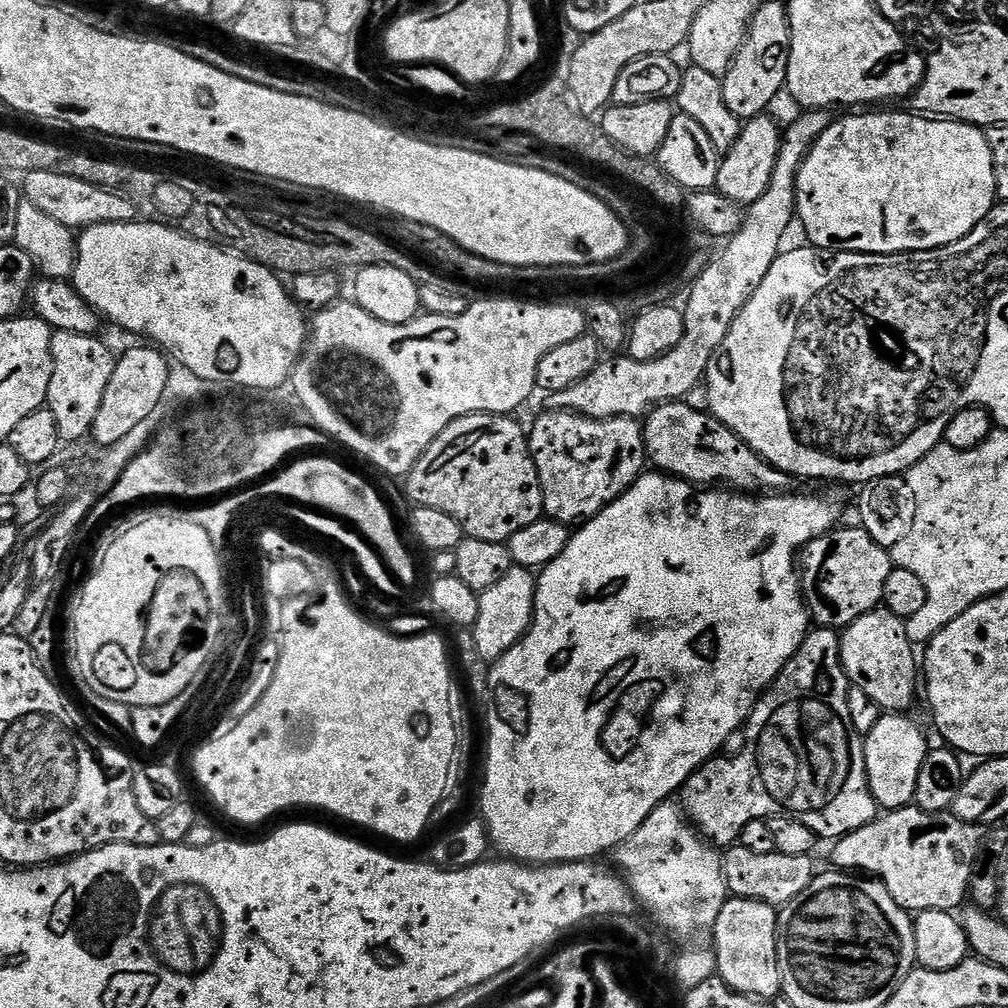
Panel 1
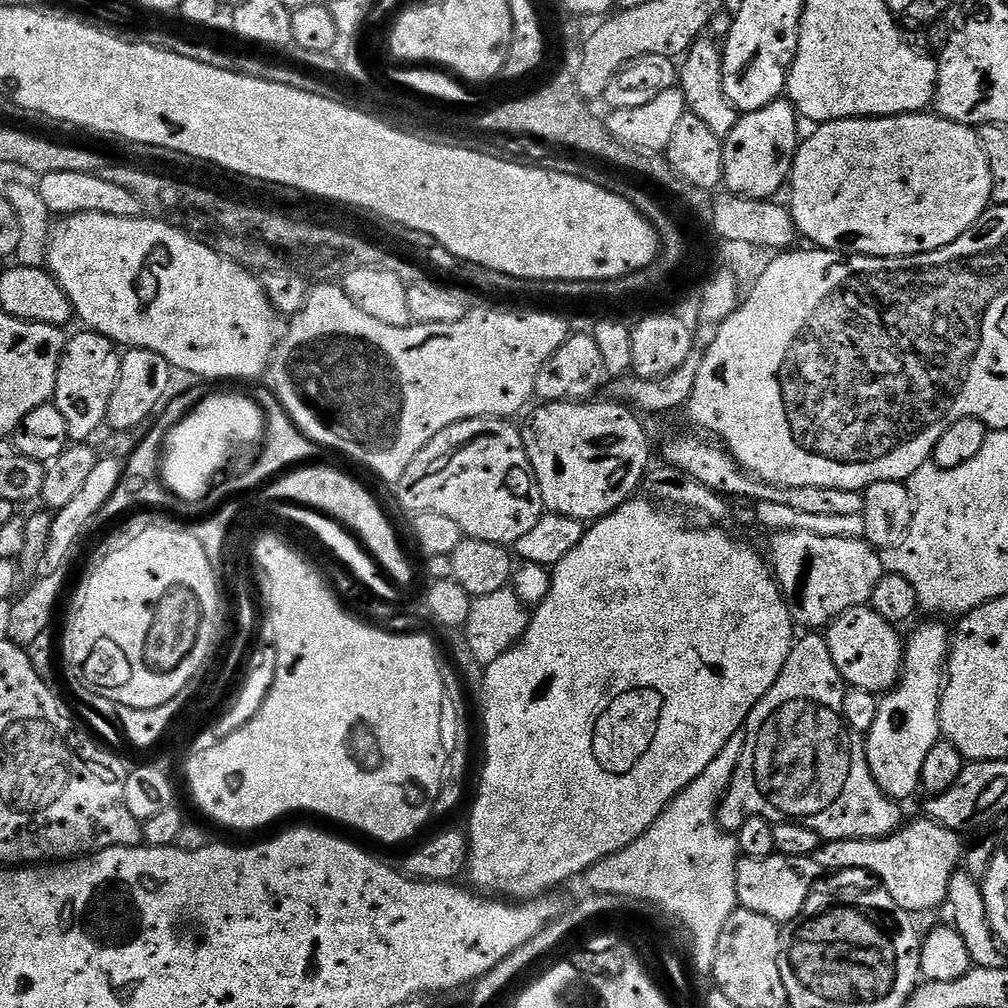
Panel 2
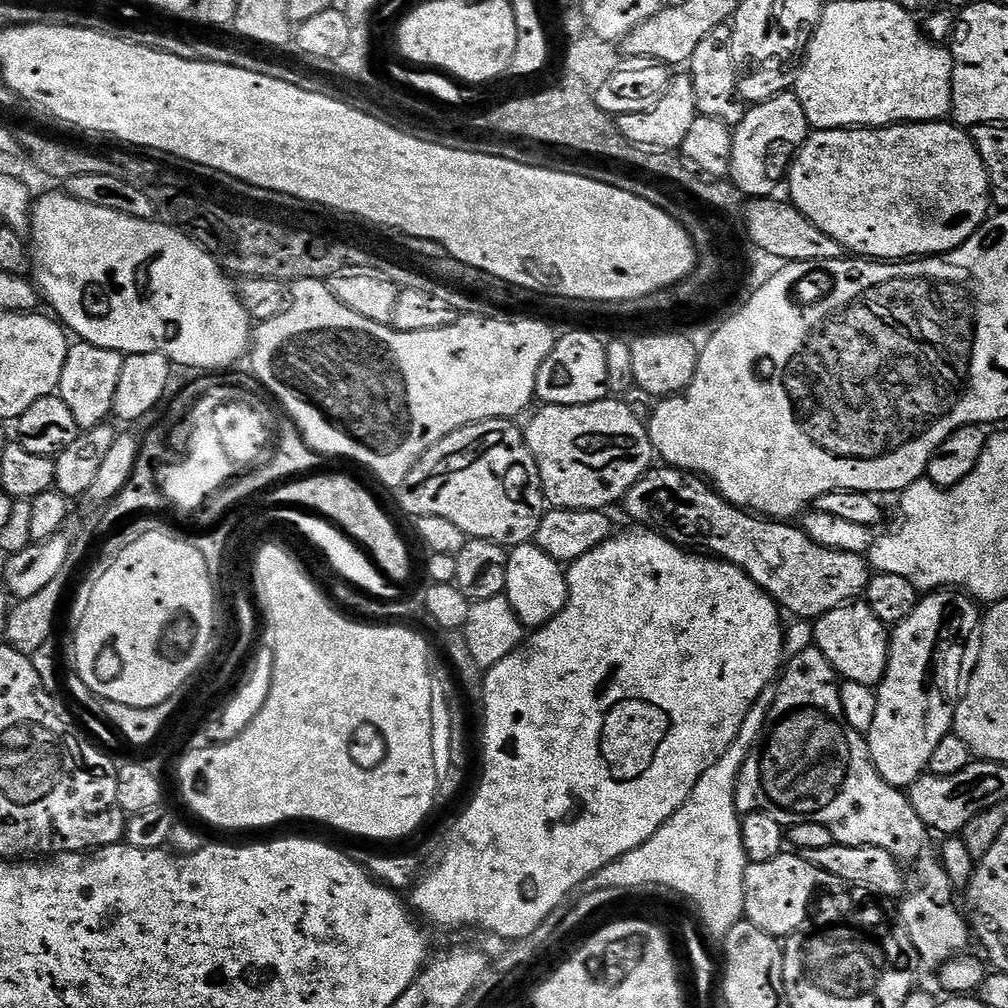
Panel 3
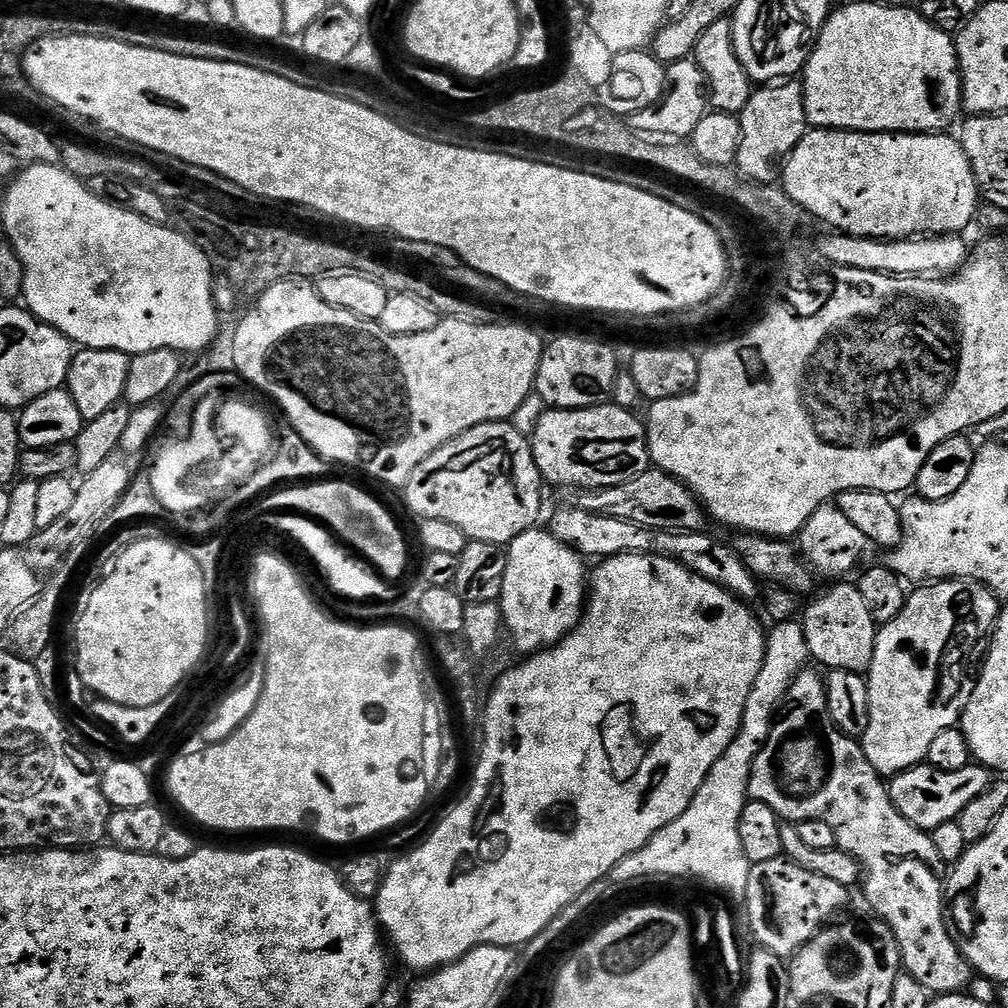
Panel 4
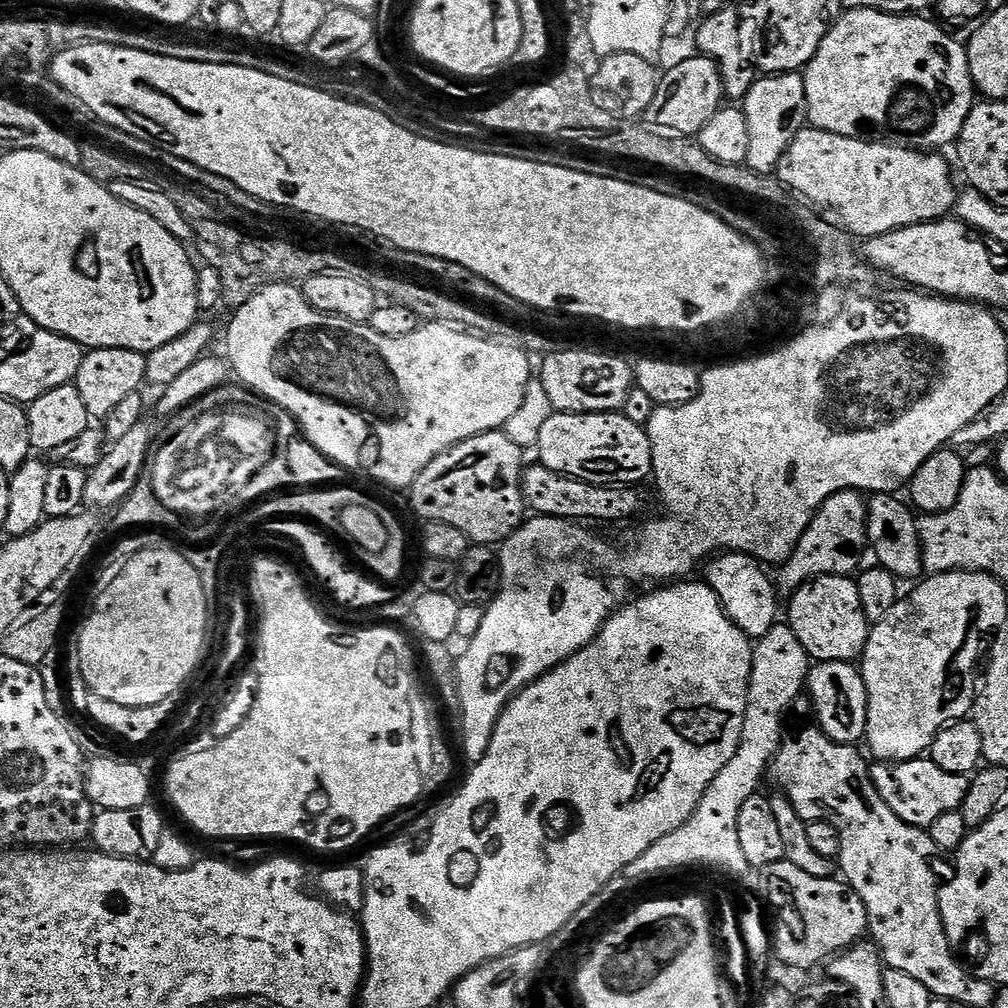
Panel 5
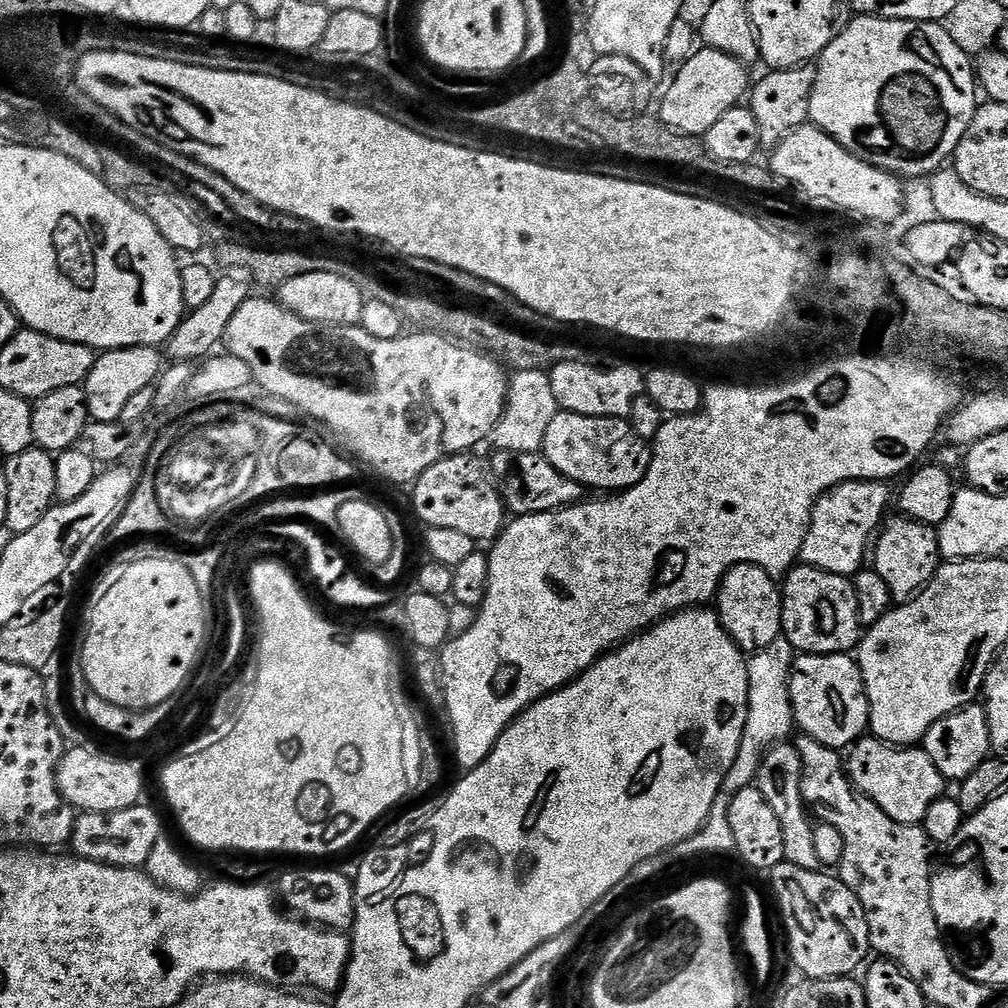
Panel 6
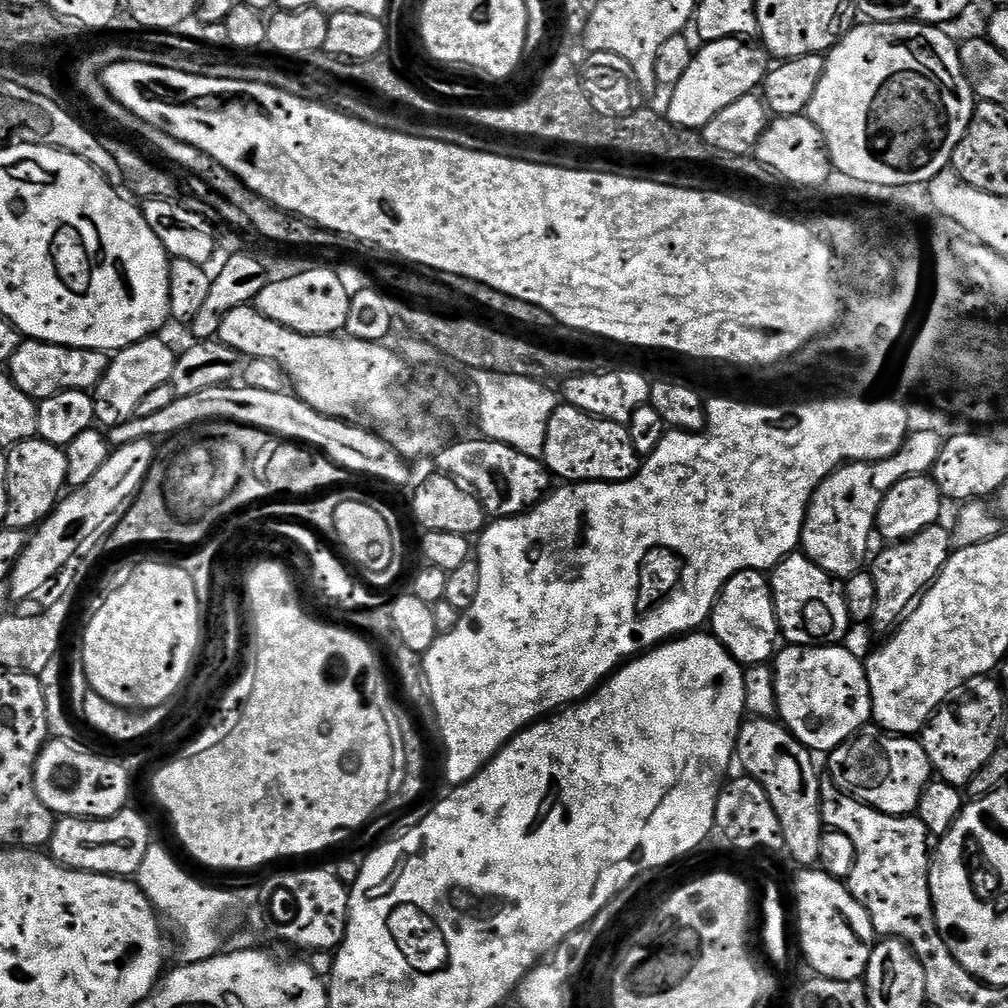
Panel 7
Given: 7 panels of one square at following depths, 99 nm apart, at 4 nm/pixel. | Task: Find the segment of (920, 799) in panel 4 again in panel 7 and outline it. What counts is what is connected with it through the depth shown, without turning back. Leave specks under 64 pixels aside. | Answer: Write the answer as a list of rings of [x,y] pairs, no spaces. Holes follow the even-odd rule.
[[[876,726],[865,727],[852,739],[839,744],[834,751],[827,753],[826,760],[828,772],[832,775],[831,787],[838,789],[842,794],[853,796],[855,800],[860,800],[866,806],[887,816],[911,817],[934,776],[930,758],[919,739],[889,734]]]

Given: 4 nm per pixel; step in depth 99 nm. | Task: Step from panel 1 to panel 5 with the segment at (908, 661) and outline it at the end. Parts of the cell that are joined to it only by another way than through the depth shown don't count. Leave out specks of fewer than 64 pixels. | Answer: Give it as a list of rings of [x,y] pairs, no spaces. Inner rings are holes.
[[[819,576],[807,580],[786,604],[786,623],[813,661],[856,662],[863,657],[870,625],[858,598],[858,586],[852,576]]]

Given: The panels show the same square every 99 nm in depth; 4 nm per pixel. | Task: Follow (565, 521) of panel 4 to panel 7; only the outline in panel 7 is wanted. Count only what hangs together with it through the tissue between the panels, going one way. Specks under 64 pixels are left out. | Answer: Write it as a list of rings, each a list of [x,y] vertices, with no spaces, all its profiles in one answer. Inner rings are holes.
[[[739,572],[731,576],[712,608],[710,632],[741,666],[768,664],[782,640],[769,577],[763,572]]]

